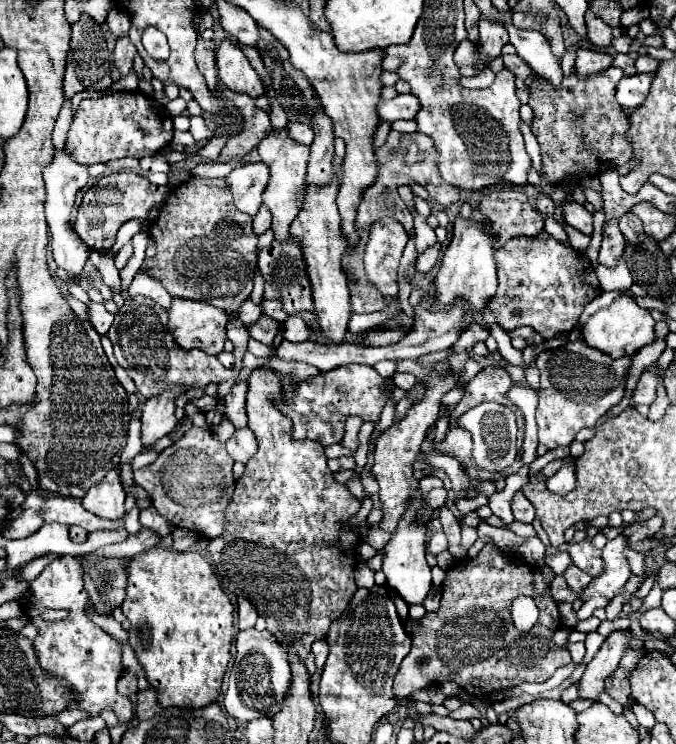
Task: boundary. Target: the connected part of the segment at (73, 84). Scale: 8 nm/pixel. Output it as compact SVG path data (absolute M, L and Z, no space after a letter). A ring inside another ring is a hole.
M81 17L77 23L71 25L73 35L71 35L71 49L69 49L69 59L67 59L67 69L65 69L65 97L71 99L79 91L87 89L107 89L111 87L111 51L113 51L113 41L107 41L103 29L93 25L89 19Z

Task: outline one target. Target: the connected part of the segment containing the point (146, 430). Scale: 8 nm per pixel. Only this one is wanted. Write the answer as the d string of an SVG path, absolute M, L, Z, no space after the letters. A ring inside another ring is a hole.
M167 387L161 395L155 395L143 403L143 415L141 415L141 433L143 433L143 445L153 445L159 437L169 435L175 425L175 399L183 395L187 387Z

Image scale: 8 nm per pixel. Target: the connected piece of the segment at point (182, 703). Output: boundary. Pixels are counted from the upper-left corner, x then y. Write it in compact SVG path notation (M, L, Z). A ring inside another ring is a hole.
M153 547L131 559L127 573L127 597L121 605L131 623L129 637L139 663L145 669L149 683L159 691L163 707L197 709L213 703L219 697L221 681L229 663L229 649L233 639L233 605L223 593L211 565L191 551L173 551Z

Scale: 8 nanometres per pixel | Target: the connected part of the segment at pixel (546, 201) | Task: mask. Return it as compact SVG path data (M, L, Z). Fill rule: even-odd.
M541 195L541 197L537 199L537 203L535 203L535 209L537 209L539 213L543 213L543 215L553 215L553 213L555 213L555 203L553 203L547 195Z

